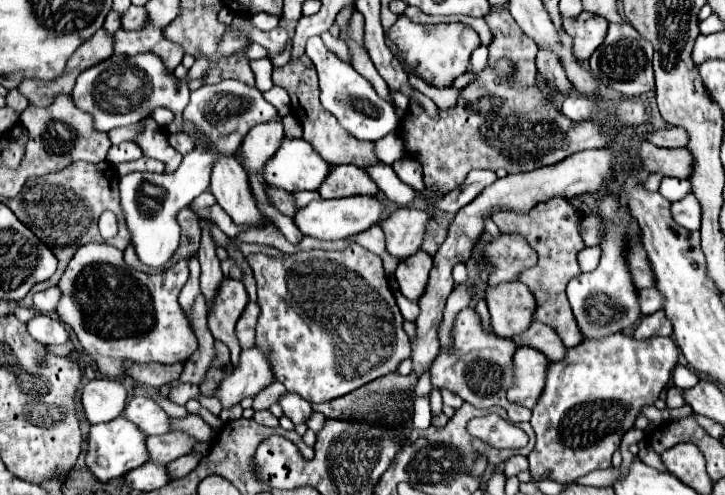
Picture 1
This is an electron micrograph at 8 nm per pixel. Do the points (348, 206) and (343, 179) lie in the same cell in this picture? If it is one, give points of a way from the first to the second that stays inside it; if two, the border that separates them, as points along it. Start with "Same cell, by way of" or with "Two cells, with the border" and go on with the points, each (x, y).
Two cells, with the border (320, 198), (327, 200), (338, 199), (343, 197), (352, 197), (355, 195), (362, 194), (378, 195)

